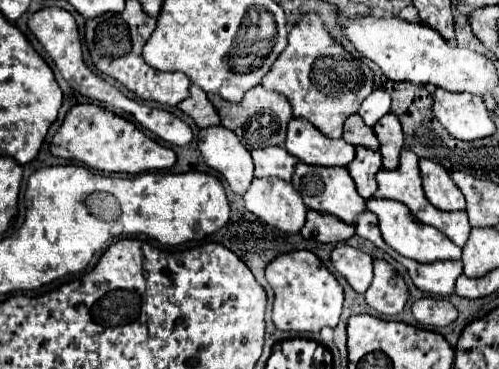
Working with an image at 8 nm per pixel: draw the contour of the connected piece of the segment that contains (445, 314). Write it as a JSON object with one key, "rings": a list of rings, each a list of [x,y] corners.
{"rings":[[[422,297],[412,305],[412,315],[418,323],[422,325],[432,325],[432,327],[442,327],[450,325],[456,317],[458,311],[456,307],[446,301],[446,299],[436,299],[436,297]]]}

